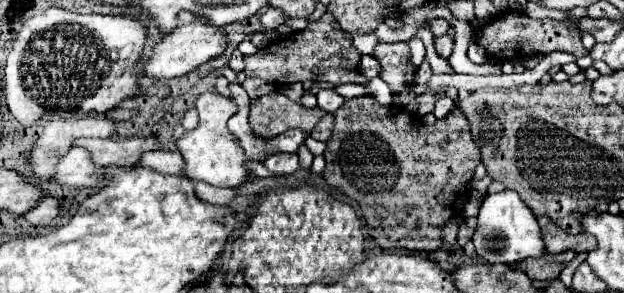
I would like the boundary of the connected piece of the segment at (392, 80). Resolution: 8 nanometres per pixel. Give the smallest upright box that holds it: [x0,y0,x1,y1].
[374,42,416,92]

